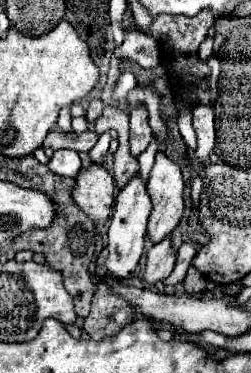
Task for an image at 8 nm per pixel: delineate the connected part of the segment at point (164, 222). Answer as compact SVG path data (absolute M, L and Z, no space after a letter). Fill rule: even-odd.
M157 152L155 166L147 182L153 204L147 234L155 244L169 236L171 230L179 224L185 208L183 188L185 182L179 164L173 162L165 152Z

